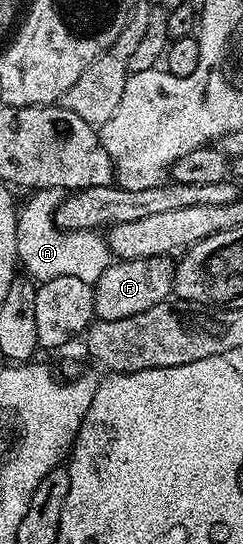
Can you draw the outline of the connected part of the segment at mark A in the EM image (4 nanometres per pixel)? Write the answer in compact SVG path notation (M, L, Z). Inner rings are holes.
M35 189L29 196L31 198L26 207L21 207L16 224L16 248L21 269L38 284L58 276L76 276L91 284L98 282L112 261L109 241L93 230L64 230L58 225L55 218L64 199L61 189Z

